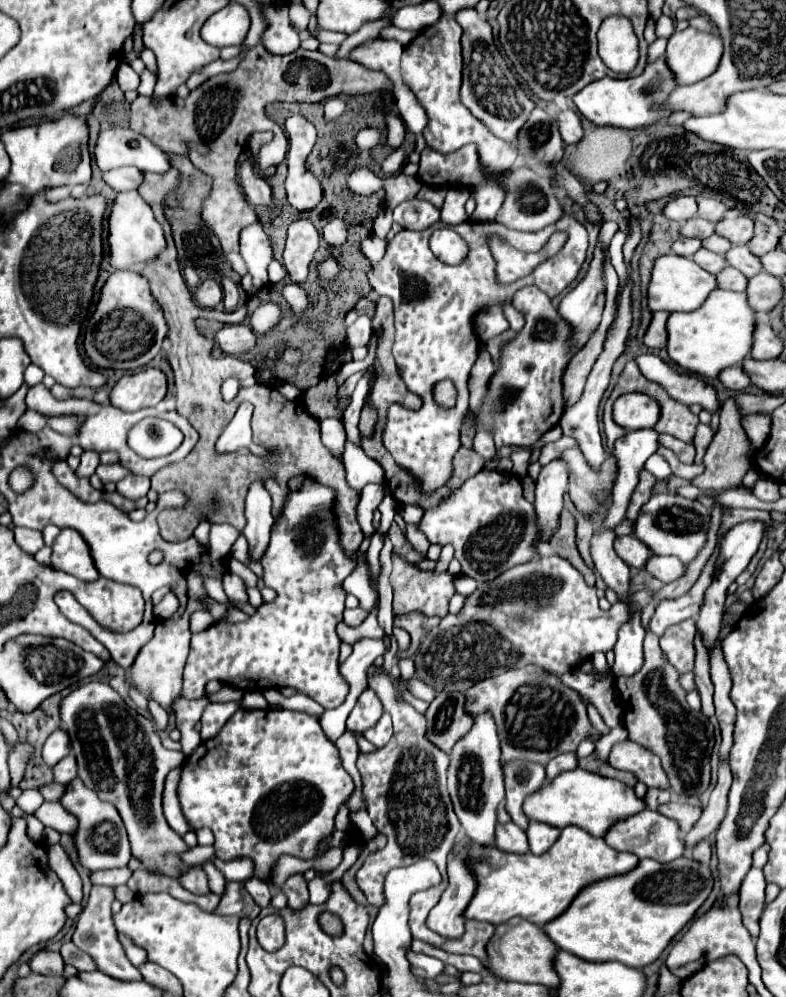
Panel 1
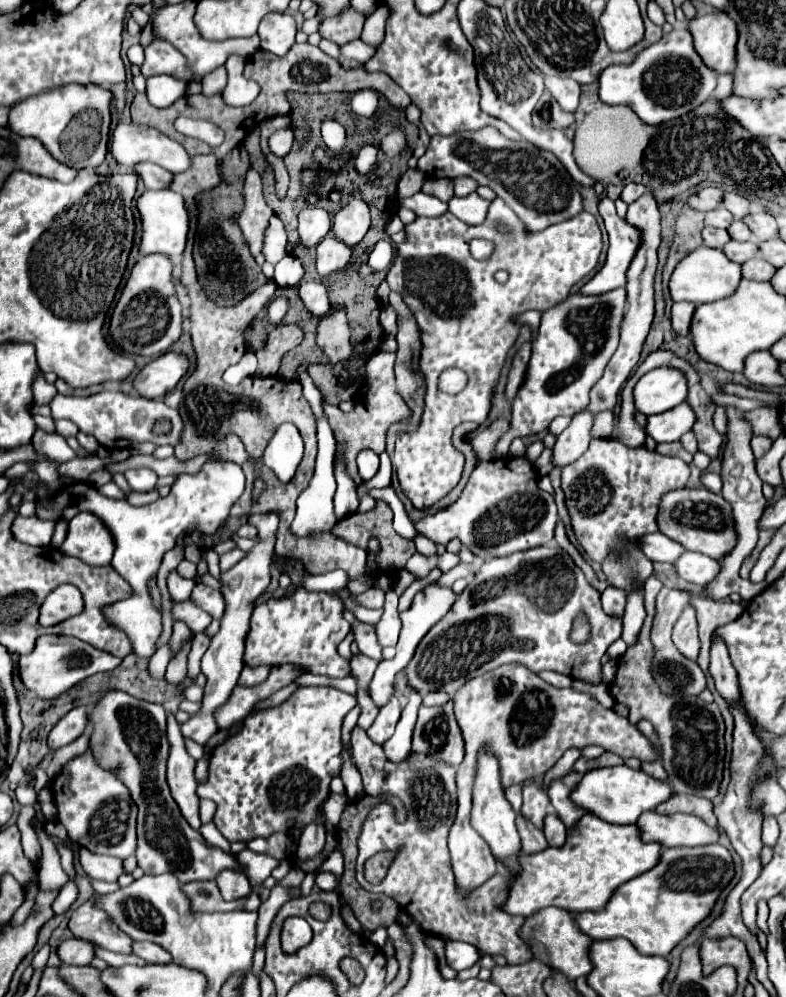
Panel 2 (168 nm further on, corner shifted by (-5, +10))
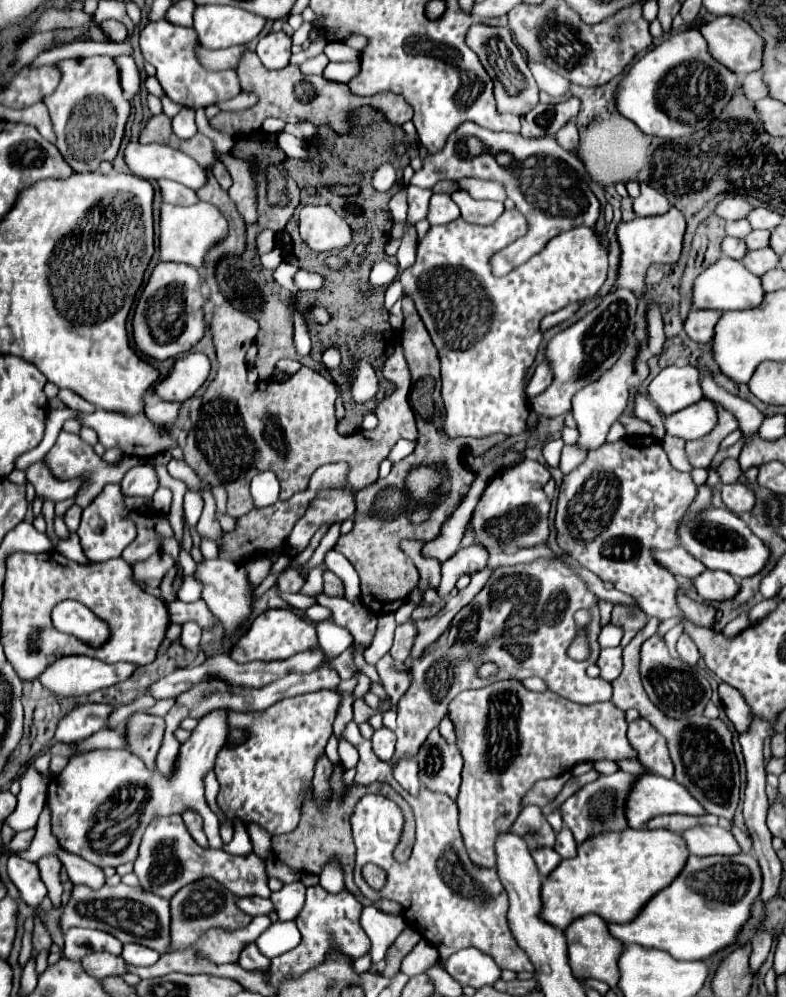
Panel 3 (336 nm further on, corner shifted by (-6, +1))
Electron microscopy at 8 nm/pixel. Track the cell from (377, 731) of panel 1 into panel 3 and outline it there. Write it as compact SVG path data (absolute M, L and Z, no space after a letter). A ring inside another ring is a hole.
M381 727L373 733L373 751L381 761L391 761L395 749L395 733L387 727Z

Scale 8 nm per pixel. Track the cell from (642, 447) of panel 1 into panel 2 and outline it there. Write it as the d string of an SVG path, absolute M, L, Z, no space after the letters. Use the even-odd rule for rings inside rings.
M682 402L674 410L650 416L646 432L656 442L676 442L680 440L682 434L692 430L694 422L696 422L696 414L692 406L688 402Z

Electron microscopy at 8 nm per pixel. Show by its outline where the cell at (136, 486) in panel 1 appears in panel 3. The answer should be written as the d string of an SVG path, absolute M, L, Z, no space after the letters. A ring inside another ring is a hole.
M139 463L127 471L127 475L121 481L123 495L137 495L137 497L153 497L153 493L159 487L159 479L153 471L153 467Z

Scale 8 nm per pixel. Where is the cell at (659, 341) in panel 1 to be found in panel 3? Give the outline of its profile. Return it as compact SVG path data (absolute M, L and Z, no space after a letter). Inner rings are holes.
M693 309L685 321L687 335L697 343L709 343L713 337L713 327L719 319L719 311L697 311Z

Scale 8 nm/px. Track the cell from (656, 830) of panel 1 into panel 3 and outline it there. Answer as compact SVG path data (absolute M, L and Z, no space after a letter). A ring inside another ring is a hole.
M697 825L681 833L685 845L691 855L735 855L739 853L739 845L731 831L715 825Z

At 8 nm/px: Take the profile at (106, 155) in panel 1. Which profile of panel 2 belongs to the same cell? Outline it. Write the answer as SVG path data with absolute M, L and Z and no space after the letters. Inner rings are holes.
M120 122L116 126L116 130L112 132L110 150L112 150L112 156L116 158L116 162L126 164L128 168L134 168L140 162L152 162L152 164L158 164L158 166L170 170L172 174L180 174L180 172L186 172L192 164L190 154L176 140L170 140L166 134L158 132L156 128L136 126L136 124L128 124L128 122Z

